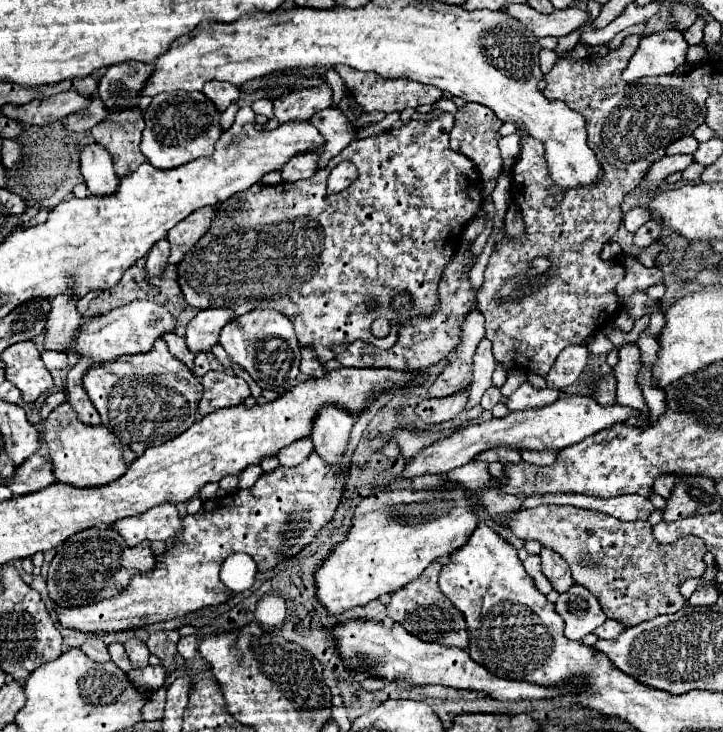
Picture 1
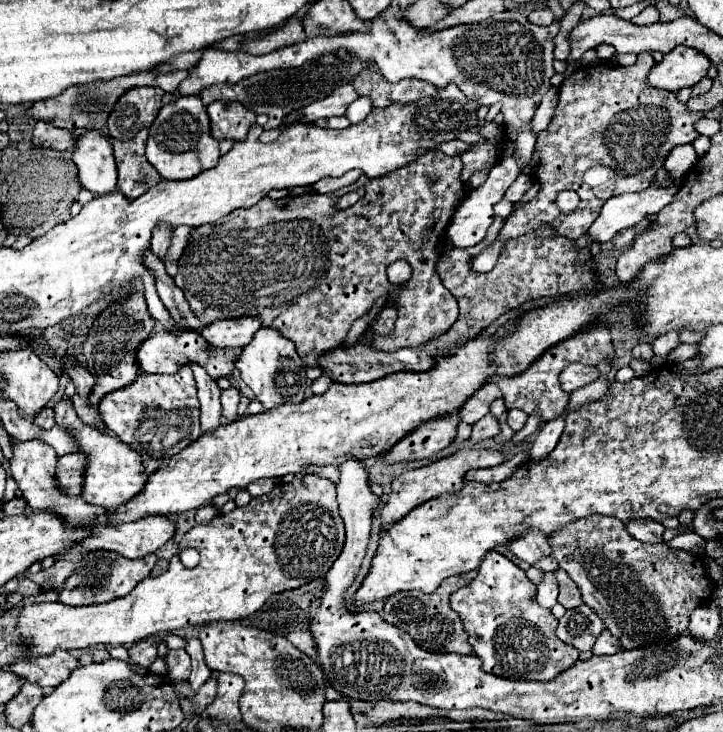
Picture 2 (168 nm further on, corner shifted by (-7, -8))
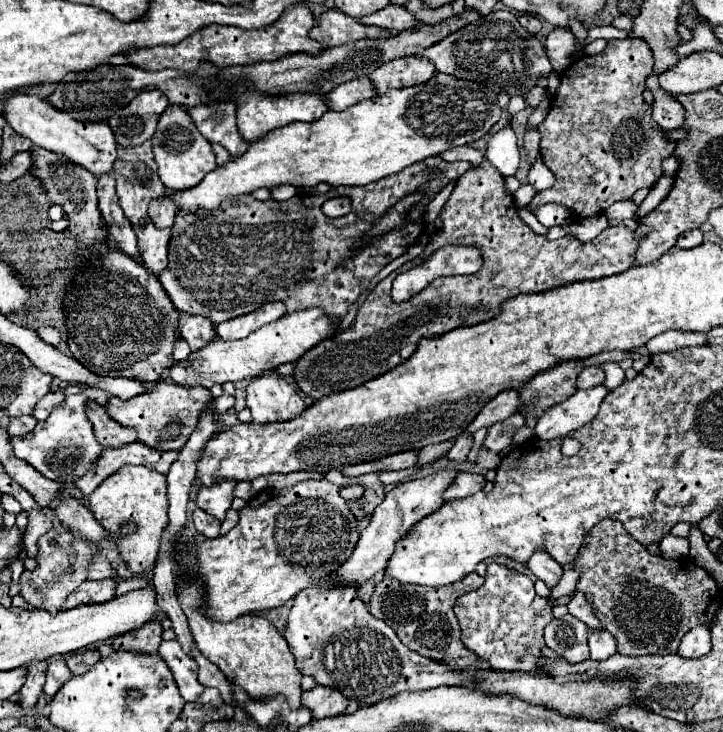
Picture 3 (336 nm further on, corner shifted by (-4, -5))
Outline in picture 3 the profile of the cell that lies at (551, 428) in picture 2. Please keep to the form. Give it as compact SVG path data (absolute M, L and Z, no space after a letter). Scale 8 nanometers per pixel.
M606 386L576 390L570 398L550 406L538 418L534 434L542 440L568 436L572 430L582 428L586 422L590 422L598 414L598 406L606 394L608 394Z

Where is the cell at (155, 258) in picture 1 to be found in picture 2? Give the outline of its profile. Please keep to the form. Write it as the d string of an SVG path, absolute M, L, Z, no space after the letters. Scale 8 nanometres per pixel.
M157 225L153 239L151 239L151 253L155 253L161 261L165 259L169 245L171 245L171 233L173 229L167 229L167 225Z

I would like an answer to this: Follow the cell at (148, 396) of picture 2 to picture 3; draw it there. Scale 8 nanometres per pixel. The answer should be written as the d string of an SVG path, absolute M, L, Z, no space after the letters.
M160 380L156 384L146 384L146 386L148 386L148 392L138 394L136 398L130 398L130 400L110 398L110 402L106 404L106 412L120 426L134 428L142 444L154 446L158 450L182 450L190 434L196 430L202 412L212 406L210 390L204 390L200 386L196 388L176 386L174 382L166 382L166 380Z

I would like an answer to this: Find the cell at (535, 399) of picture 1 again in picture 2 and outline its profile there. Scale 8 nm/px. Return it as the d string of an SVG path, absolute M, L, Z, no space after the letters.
M509 409L509 415L507 415L507 423L509 423L509 427L513 429L513 431L519 431L523 425L525 425L525 421L527 421L527 413L523 413L521 409Z

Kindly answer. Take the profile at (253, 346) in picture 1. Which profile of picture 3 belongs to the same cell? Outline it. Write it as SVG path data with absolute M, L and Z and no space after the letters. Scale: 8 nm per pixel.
M276 370L264 372L262 376L250 380L246 394L246 406L250 408L256 424L286 422L306 410L296 388L278 376Z

